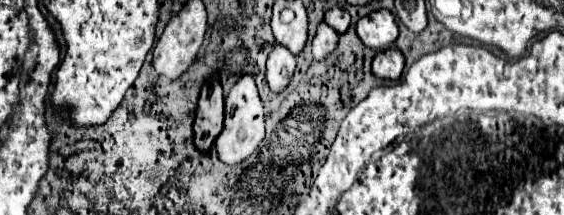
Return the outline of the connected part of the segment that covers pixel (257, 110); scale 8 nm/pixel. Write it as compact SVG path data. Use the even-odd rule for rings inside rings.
M243 75L233 85L233 89L229 91L229 95L225 99L225 127L223 127L221 135L215 139L215 149L217 149L219 161L225 163L225 165L239 165L239 163L243 163L261 145L263 137L265 137L263 103L259 99L259 93L257 93L253 77L251 75Z

